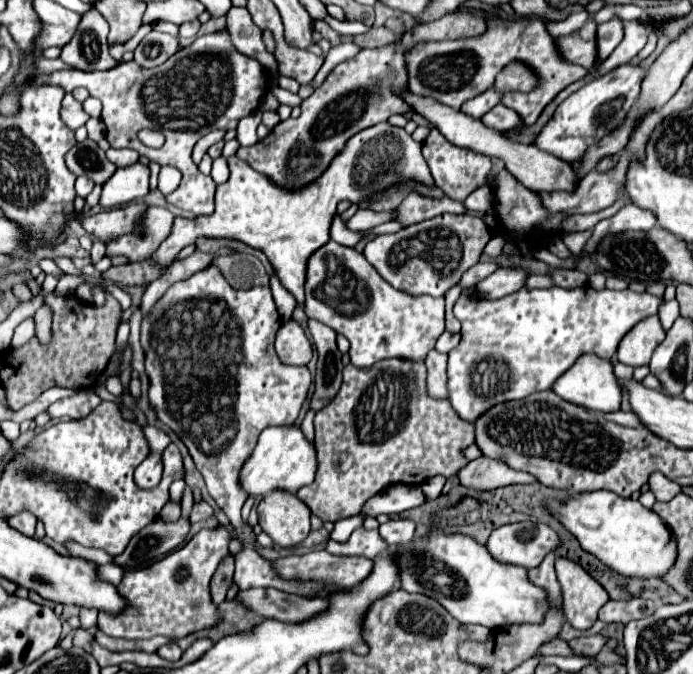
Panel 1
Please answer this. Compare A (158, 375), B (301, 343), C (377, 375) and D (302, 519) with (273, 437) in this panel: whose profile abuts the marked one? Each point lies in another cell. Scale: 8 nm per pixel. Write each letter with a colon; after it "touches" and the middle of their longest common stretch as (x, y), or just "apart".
A: touches (252, 450)
B: apart
C: touches (316, 468)
D: touches (276, 490)

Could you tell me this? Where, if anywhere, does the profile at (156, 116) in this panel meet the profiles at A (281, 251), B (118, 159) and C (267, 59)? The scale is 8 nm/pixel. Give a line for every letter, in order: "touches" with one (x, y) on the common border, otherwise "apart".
A: touches (214, 205)
B: touches (134, 150)
C: touches (244, 54)

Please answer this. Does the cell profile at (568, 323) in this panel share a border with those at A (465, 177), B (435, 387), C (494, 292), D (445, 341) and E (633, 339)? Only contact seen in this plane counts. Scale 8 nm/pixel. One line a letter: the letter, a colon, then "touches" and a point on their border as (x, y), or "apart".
A: apart
B: touches (446, 375)
C: touches (495, 298)
D: touches (457, 343)
E: touches (629, 330)

